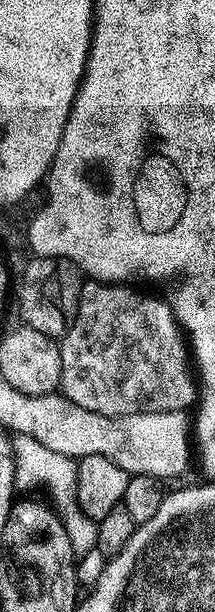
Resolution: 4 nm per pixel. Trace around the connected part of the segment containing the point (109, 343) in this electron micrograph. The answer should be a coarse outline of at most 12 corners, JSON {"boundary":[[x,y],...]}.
{"boundary":[[82,283],[60,387],[106,414],[195,392],[168,303]]}

